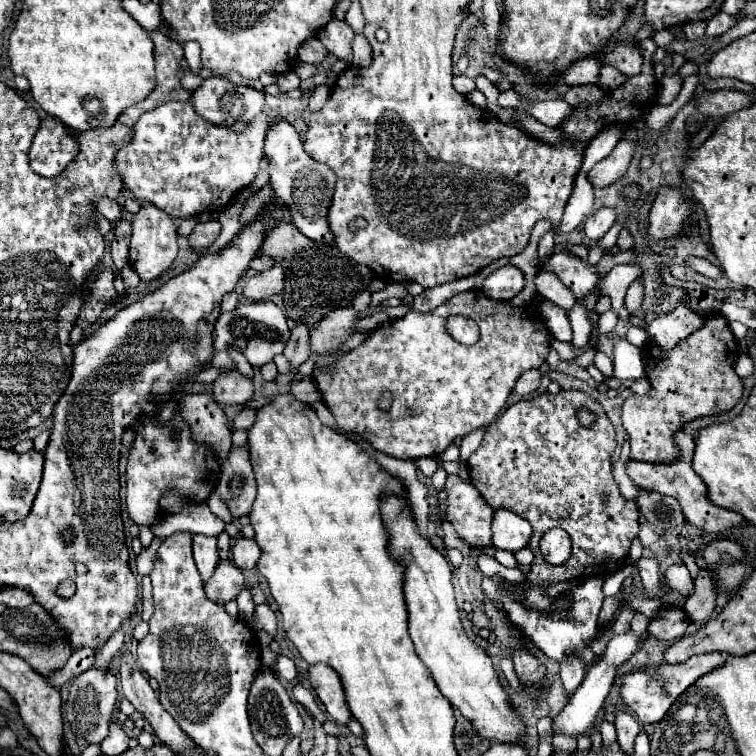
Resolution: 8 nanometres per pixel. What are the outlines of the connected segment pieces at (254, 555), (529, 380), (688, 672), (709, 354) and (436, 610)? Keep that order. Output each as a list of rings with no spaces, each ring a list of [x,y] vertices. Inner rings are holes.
[[[240,537],[234,541],[232,545],[232,561],[236,563],[236,567],[240,569],[252,569],[256,567],[260,559],[260,547],[254,539],[246,539],[246,537]]]
[[[530,369],[530,371],[526,371],[526,373],[516,381],[514,391],[520,393],[520,395],[526,395],[526,393],[536,391],[538,385],[540,385],[540,377],[542,377],[542,375],[540,375],[538,369]]]
[[[702,653],[702,655],[692,655],[692,659],[686,659],[682,663],[660,663],[656,667],[656,671],[632,671],[620,677],[620,687],[618,687],[618,695],[620,699],[628,705],[630,711],[634,711],[638,715],[638,719],[644,725],[654,725],[658,723],[666,711],[670,709],[670,705],[706,671],[712,671],[712,667],[720,667],[726,661],[724,653]]]
[[[716,313],[704,319],[704,325],[694,331],[688,339],[680,341],[674,349],[662,349],[654,341],[642,347],[642,357],[646,363],[646,377],[650,381],[650,391],[646,395],[630,395],[622,405],[622,423],[630,439],[630,459],[650,461],[650,463],[670,463],[678,457],[678,449],[672,443],[672,433],[678,431],[686,421],[702,415],[716,415],[732,409],[742,397],[742,379],[734,373],[734,363],[738,359],[738,341],[728,327],[724,315]]]
[[[386,493],[382,495],[380,513],[382,523],[388,531],[388,551],[394,557],[394,561],[402,563],[402,567],[406,569],[404,599],[410,617],[408,631],[418,657],[430,669],[442,695],[456,709],[460,709],[466,719],[472,721],[474,729],[482,737],[496,739],[500,743],[518,741],[524,735],[524,723],[510,707],[508,695],[504,693],[498,681],[498,673],[492,667],[490,655],[466,637],[460,611],[454,601],[452,567],[448,559],[442,553],[438,553],[424,535],[420,535],[408,499],[404,499],[398,493]]]

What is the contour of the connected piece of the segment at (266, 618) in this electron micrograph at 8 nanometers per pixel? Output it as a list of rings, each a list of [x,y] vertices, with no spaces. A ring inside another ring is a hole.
[[[258,605],[254,615],[246,623],[248,623],[248,627],[252,627],[256,631],[266,631],[272,637],[276,637],[276,615],[270,609],[270,605]]]

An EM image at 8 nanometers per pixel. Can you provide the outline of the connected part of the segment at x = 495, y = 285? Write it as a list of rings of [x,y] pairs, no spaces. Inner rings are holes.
[[[506,265],[492,275],[488,275],[482,283],[482,291],[494,301],[510,301],[524,287],[524,273],[518,267]]]

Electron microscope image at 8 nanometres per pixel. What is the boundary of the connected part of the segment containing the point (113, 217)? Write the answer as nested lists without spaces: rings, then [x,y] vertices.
[[[98,199],[96,207],[98,207],[98,211],[100,211],[112,225],[116,225],[118,221],[124,221],[126,209],[124,209],[122,205],[118,205],[116,201],[112,201],[112,199]]]

